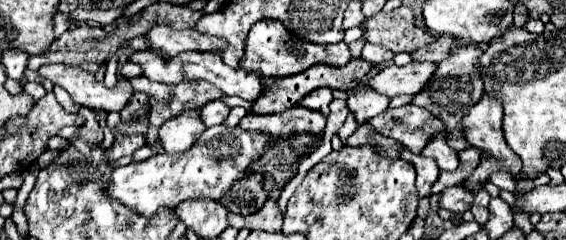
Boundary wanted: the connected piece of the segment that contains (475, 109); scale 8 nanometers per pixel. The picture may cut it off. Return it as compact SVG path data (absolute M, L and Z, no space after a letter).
M483 96L481 102L477 102L475 106L471 106L471 110L465 114L463 118L463 134L465 134L465 140L469 142L469 146L473 148L481 148L481 150L489 150L489 158L483 160L477 170L465 180L467 182L467 190L469 192L477 192L481 188L481 182L485 182L489 178L491 172L497 172L497 170L505 170L509 174L517 174L521 170L521 160L517 158L517 154L513 154L513 150L509 150L505 138L503 138L503 128L501 128L501 102L497 102L497 98L491 98L491 96Z

